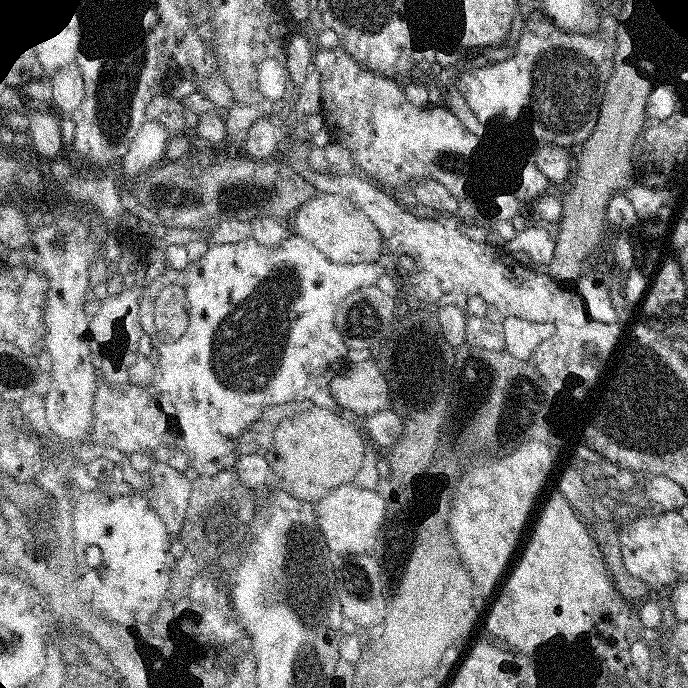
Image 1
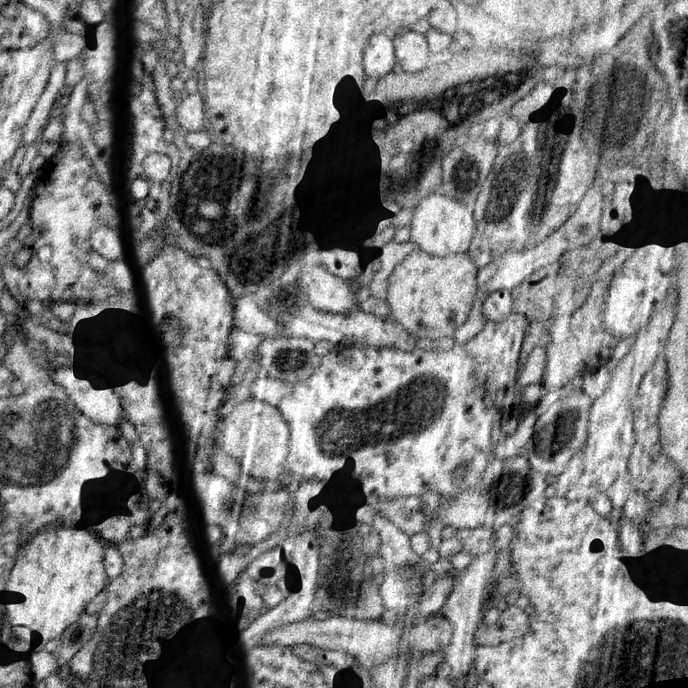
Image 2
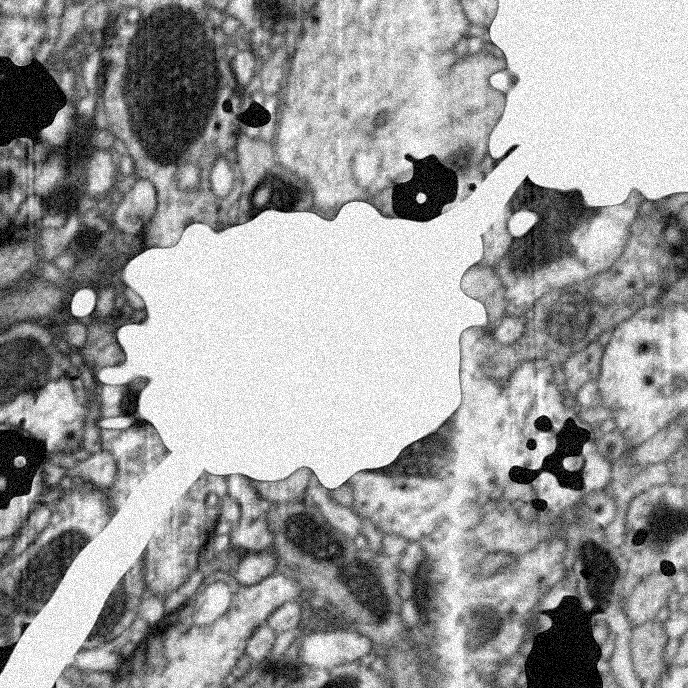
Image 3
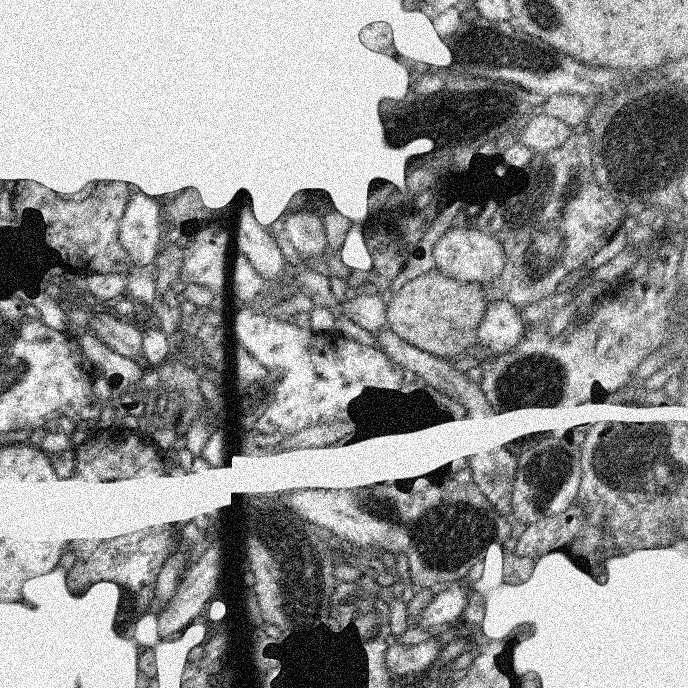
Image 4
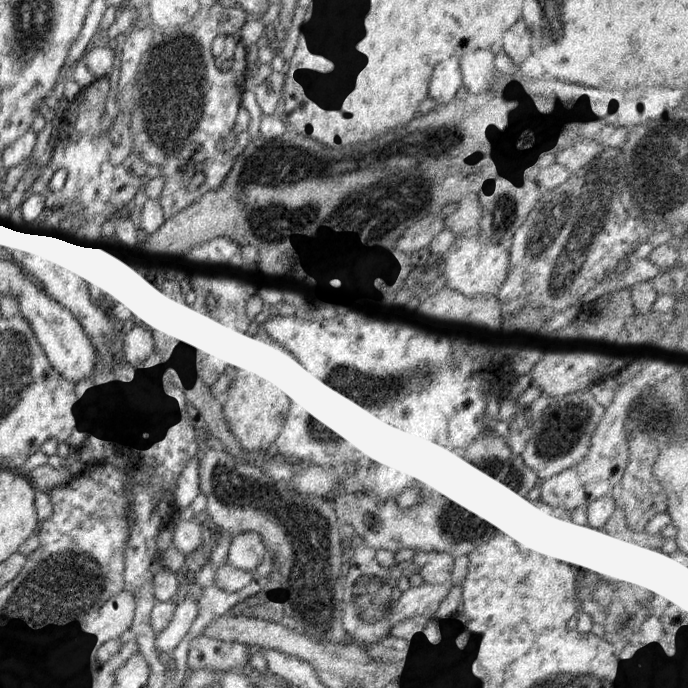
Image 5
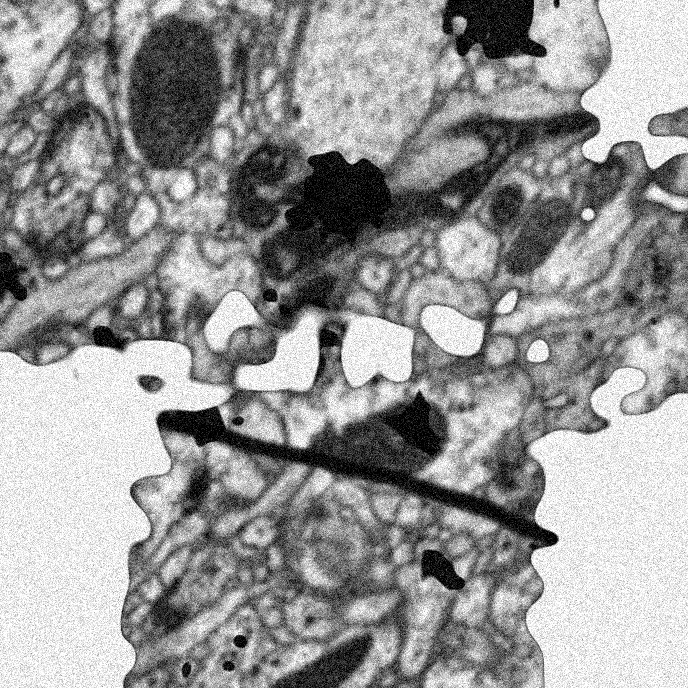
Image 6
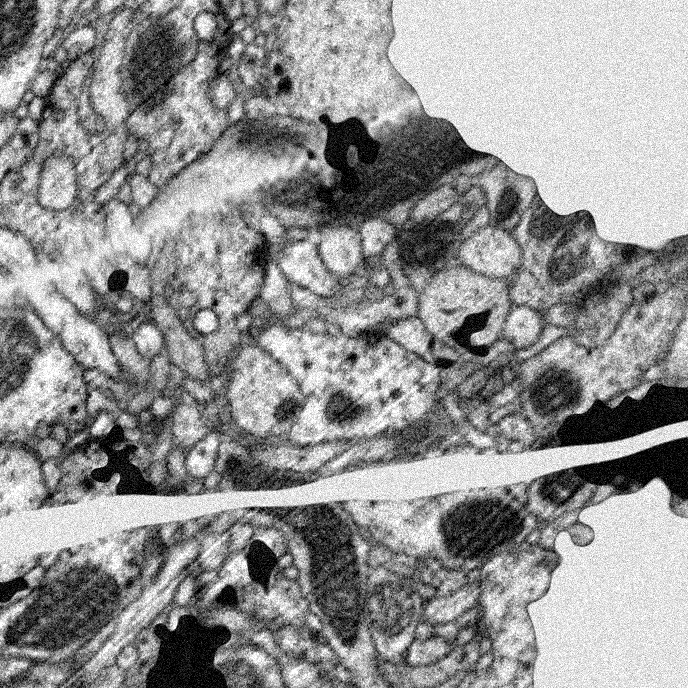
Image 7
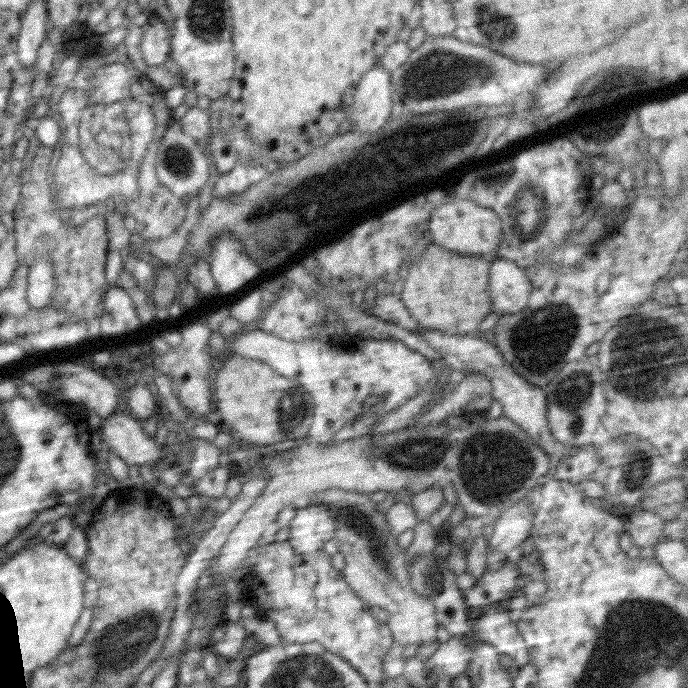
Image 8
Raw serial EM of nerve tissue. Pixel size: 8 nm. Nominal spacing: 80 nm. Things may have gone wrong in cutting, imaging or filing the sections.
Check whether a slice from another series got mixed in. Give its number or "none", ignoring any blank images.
none

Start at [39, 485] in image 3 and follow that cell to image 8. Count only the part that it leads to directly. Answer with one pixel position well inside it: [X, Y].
[35, 601]

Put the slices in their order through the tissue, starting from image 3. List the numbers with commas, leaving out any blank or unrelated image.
3, 1, 6, 2, 5, 7, 4, 8

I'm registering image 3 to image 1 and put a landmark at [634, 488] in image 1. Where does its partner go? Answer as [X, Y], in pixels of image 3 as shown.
[234, 14]

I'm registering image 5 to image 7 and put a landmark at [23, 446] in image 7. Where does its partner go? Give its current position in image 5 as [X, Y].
[12, 472]

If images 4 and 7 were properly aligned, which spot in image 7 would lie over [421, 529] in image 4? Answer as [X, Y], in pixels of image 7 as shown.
[447, 519]

